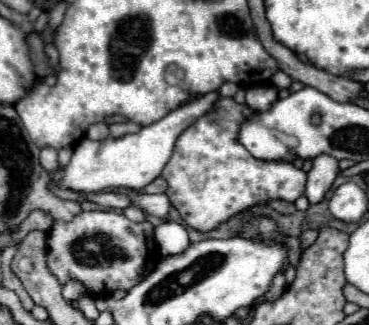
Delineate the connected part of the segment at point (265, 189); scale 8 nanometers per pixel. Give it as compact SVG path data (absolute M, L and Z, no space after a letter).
M220 99L216 101L216 111L210 111L196 119L176 141L174 155L168 161L168 165L162 171L162 177L168 181L168 199L178 209L180 217L186 225L210 231L216 225L228 221L234 213L240 213L248 207L254 207L258 203L266 203L268 199L284 199L284 201L296 201L306 187L306 173L302 169L296 169L292 163L262 163L254 159L238 141L238 127L240 123L252 113L248 105L238 105L234 99Z

